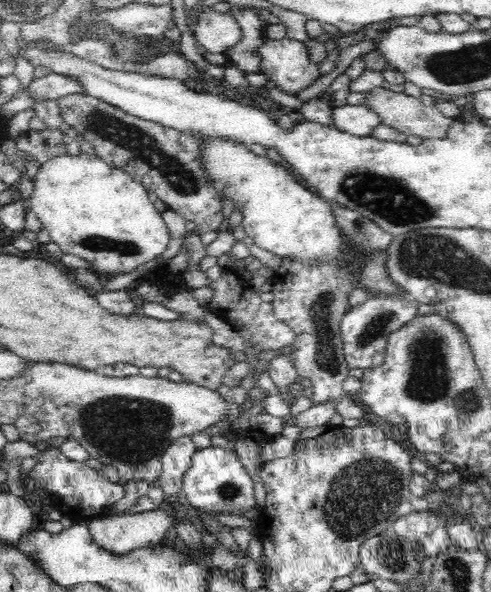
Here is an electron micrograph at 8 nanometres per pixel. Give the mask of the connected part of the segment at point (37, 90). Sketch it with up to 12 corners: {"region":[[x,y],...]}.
{"region":[[53,71],[27,87],[33,99],[83,93],[77,75]]}

